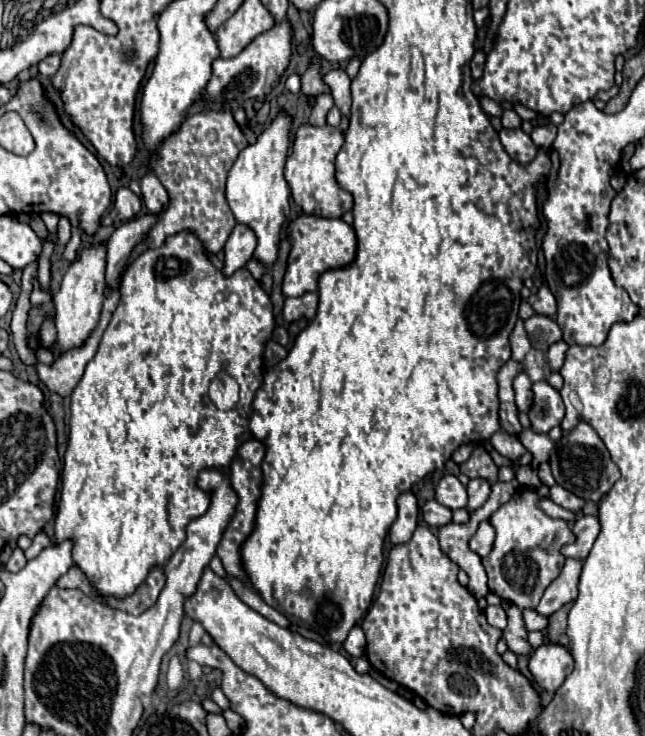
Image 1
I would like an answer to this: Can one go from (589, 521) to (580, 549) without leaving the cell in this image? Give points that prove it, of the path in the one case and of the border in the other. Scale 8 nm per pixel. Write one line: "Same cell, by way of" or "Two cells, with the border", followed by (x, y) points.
Same cell, by way of (592, 530)

